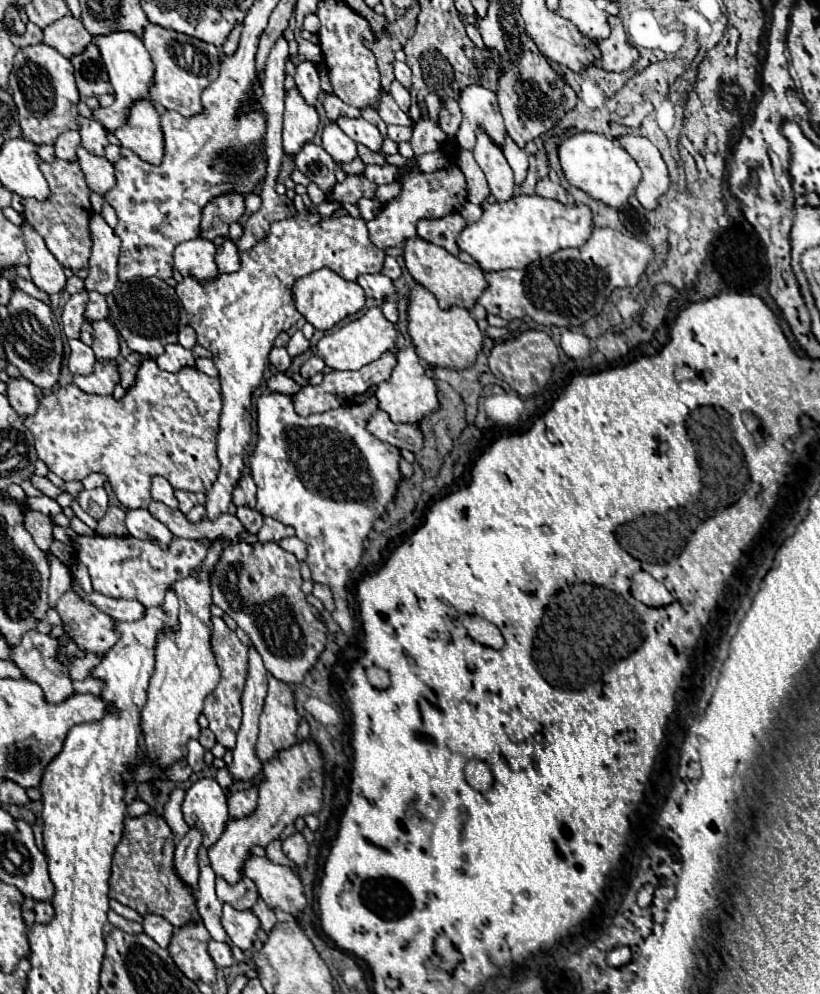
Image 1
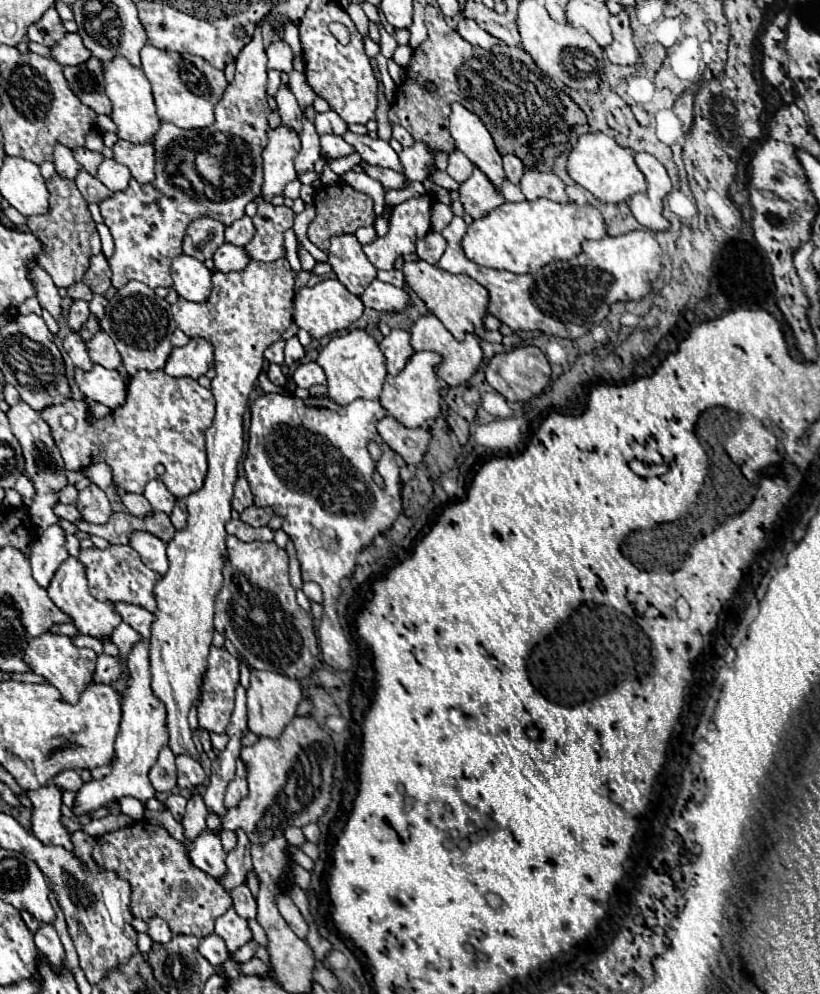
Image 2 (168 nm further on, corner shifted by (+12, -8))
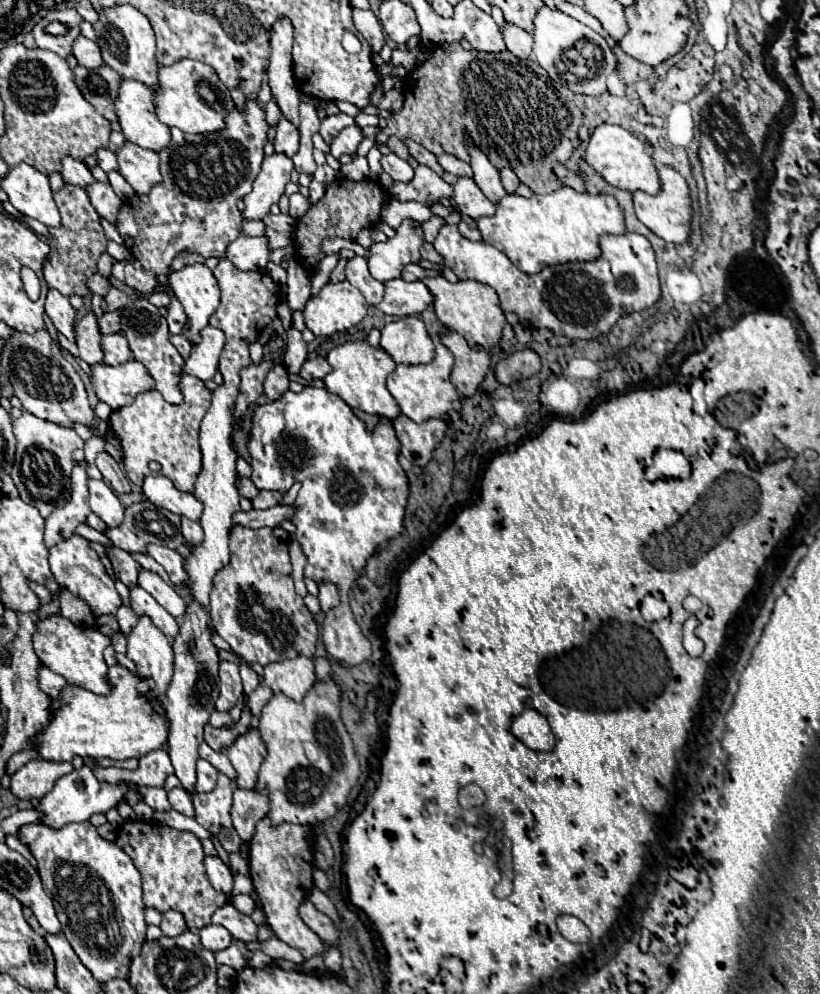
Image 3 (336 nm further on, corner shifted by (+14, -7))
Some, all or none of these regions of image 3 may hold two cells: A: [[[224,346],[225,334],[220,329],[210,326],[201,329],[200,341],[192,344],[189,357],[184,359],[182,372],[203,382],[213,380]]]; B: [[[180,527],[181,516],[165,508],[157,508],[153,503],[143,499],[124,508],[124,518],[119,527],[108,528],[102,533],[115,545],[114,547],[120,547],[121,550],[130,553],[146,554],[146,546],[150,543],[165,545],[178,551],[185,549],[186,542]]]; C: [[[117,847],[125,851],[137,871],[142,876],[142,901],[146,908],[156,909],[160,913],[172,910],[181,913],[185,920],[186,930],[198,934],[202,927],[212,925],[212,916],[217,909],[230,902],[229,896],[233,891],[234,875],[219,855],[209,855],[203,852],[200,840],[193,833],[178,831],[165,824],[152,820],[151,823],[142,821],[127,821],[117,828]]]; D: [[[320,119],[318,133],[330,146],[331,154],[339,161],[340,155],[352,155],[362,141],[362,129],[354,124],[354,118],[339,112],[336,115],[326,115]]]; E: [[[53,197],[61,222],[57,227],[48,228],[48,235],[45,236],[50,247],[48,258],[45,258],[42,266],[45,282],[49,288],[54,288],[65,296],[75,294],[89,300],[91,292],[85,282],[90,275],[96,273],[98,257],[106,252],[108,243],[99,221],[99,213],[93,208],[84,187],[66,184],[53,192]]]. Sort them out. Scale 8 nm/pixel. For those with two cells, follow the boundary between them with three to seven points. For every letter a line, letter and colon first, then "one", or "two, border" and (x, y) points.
A: one
B: one
C: two, border (206, 854), (202, 859), (202, 864), (208, 881), (218, 891), (222, 891), (228, 896)
D: two, border (353, 124), (342, 128), (329, 143)
E: one

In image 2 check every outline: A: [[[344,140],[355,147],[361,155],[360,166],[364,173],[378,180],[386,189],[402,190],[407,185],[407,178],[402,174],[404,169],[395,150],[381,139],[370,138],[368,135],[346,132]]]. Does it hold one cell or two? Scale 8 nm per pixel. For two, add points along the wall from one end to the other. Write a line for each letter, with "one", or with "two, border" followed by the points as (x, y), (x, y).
A: two, border (361, 161), (370, 165), (394, 169), (401, 173)

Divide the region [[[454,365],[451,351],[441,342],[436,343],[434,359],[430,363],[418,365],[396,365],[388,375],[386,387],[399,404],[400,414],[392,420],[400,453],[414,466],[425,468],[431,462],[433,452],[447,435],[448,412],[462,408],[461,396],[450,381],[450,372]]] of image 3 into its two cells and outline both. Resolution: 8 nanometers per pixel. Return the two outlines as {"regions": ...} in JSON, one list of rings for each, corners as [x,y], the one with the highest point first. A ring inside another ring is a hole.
{"regions":[[[[441,342],[436,343],[434,359],[430,363],[418,365],[396,365],[388,375],[386,387],[399,404],[400,414],[409,417],[415,423],[423,423],[427,419],[446,419],[448,412],[462,408],[461,396],[450,381],[450,372],[454,365],[451,351]]],[[[399,414],[392,420],[400,453],[414,466],[425,468],[431,462],[433,452],[447,435],[447,419],[427,419],[415,423],[409,417]]]]}

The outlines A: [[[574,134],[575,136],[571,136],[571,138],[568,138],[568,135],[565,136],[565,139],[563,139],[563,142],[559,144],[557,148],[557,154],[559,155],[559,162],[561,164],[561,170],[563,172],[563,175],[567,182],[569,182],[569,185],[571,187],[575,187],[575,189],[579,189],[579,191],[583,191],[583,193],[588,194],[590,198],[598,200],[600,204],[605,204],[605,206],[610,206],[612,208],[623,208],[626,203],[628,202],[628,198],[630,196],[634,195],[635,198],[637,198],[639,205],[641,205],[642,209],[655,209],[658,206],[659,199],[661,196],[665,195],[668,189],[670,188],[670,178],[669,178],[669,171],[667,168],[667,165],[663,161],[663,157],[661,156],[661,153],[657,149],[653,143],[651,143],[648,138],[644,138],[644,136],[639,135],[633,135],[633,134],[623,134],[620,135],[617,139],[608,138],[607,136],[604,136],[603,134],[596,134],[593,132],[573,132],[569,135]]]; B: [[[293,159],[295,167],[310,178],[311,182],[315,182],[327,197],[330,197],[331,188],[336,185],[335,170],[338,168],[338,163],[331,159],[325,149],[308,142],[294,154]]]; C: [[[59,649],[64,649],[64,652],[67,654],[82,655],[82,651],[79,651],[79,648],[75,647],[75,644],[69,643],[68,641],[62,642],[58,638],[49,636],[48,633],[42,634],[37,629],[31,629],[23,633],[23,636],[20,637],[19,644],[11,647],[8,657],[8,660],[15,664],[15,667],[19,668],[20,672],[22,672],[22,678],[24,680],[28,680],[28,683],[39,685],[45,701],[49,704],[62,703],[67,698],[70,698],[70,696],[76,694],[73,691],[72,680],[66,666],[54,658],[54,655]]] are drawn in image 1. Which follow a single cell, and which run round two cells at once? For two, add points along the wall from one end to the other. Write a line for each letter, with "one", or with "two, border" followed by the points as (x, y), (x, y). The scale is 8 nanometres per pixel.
A: two, border (616, 139), (636, 163), (641, 173), (640, 179), (634, 188), (634, 194)
B: one
C: one

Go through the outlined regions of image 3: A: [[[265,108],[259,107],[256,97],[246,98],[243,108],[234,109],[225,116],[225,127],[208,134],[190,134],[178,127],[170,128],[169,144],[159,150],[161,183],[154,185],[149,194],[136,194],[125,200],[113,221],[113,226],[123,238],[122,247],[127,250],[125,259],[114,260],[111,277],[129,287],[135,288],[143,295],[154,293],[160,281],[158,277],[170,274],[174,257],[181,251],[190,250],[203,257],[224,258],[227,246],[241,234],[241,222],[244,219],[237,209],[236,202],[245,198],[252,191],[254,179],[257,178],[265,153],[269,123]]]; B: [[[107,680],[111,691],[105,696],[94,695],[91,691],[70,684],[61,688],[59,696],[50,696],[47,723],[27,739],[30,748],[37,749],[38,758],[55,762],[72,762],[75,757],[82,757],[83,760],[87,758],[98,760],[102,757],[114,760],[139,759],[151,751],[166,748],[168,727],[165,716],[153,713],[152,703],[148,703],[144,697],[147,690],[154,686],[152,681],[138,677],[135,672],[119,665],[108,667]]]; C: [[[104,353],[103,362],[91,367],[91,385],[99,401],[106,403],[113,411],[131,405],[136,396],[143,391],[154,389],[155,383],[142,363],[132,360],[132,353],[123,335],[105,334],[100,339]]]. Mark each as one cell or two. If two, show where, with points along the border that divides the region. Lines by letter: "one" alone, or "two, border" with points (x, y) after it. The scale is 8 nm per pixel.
A: one
B: one
C: two, border (131, 360), (129, 359), (116, 365), (101, 362)

